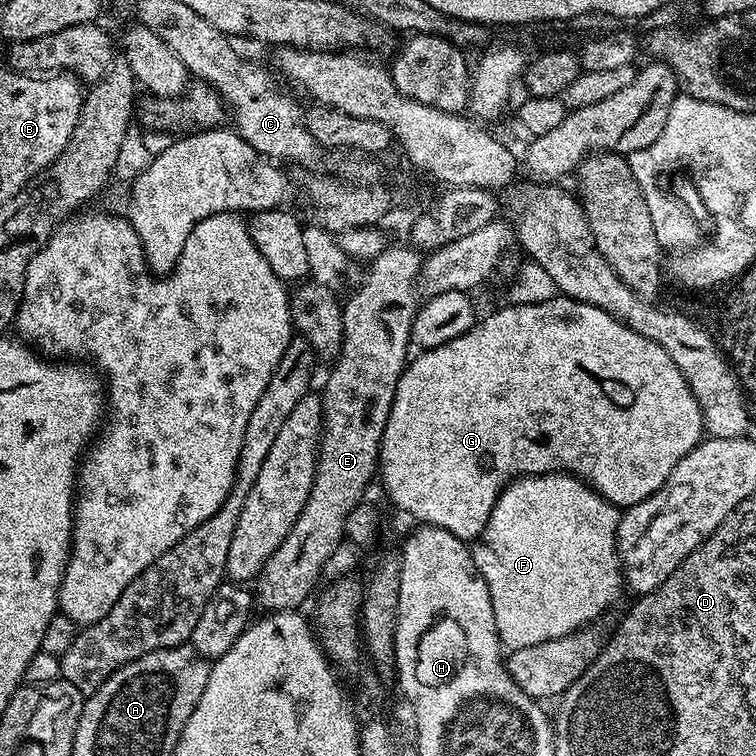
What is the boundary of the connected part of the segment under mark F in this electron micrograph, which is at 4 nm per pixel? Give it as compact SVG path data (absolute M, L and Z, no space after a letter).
M548 472L545 476L522 476L504 487L490 514L488 525L484 527L482 534L476 537L471 550L476 569L480 571L490 590L490 602L494 606L494 626L500 635L500 643L505 649L536 646L587 629L591 620L598 619L619 598L620 590L622 592L622 577L620 558L616 550L616 531L621 513L621 509L611 504L605 496L600 496L584 481L577 476L568 475L567 472Z

